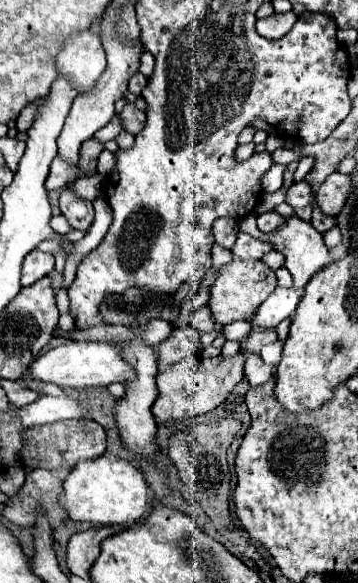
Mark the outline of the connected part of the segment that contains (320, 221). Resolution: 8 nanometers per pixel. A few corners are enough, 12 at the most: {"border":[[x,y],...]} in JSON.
{"border":[[314,203],[312,221],[316,231],[326,233],[336,217],[322,213]]}

